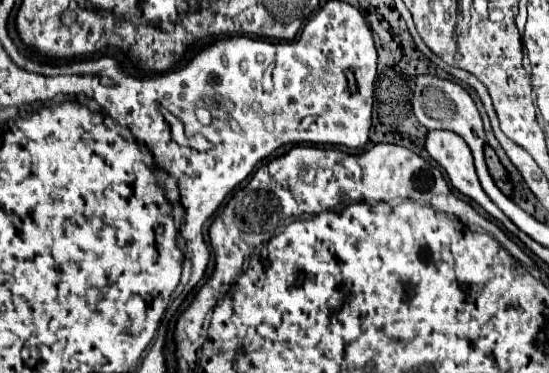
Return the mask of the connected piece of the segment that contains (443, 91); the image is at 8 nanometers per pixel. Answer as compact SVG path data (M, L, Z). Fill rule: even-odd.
M418 75L414 97L412 97L412 107L414 107L414 115L426 129L448 129L448 131L458 133L472 149L474 159L480 161L480 153L484 153L484 141L486 141L484 127L482 127L482 119L480 119L474 99L462 85L448 81L448 79L440 79L436 75Z

